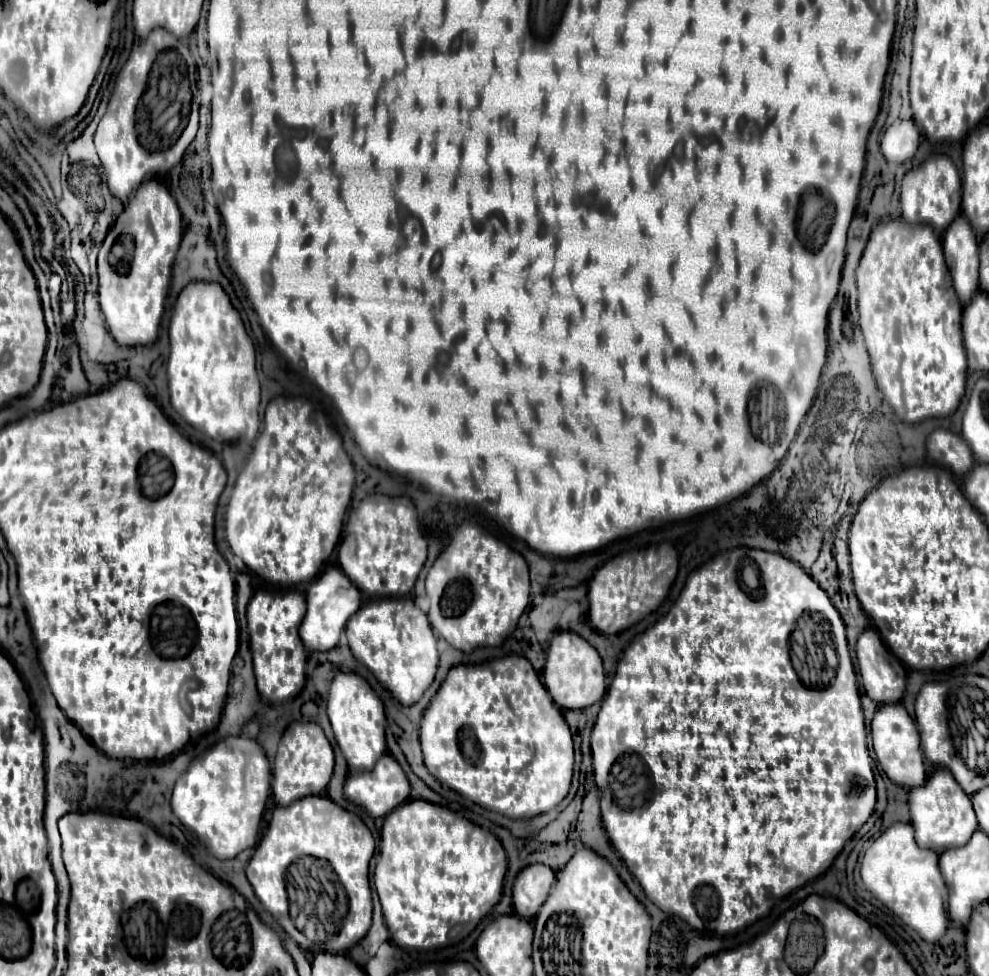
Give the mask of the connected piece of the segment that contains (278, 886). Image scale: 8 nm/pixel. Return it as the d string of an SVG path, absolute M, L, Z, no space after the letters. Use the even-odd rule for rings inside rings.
M307 796L289 806L279 806L273 812L273 820L247 864L247 878L263 908L283 926L299 948L309 952L341 954L355 946L372 924L373 904L367 868L373 850L375 840L359 816L343 810L327 796ZM289 896L319 896L325 902L325 938L305 938L305 934L295 928L293 920L289 918Z

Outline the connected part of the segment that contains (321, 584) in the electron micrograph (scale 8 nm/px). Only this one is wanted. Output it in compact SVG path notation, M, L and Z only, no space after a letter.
M329 568L325 570L307 590L307 614L299 626L301 642L307 650L331 650L341 636L341 630L345 628L347 620L359 610L361 606L361 592L355 588L355 584L339 570Z

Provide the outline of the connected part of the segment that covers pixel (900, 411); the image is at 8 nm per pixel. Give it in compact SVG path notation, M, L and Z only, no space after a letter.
M891 220L891 222L879 222L875 226L875 232L871 232L871 238L867 242L867 248L863 252L863 260L859 264L857 272L857 286L859 286L859 324L861 332L871 356L871 366L873 366L873 376L877 382L877 388L881 390L885 402L893 408L895 416L907 424L917 424L927 418L943 418L951 416L961 398L965 396L965 382L967 382L967 356L963 348L963 334L961 334L961 304L959 298L955 296L955 290L951 288L951 274L947 272L947 264L943 260L943 248L941 240L935 236L933 228L927 228L927 224L907 224L901 220Z

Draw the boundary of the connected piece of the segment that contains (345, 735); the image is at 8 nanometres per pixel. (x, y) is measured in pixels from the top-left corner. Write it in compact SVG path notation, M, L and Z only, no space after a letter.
M339 672L331 682L327 714L347 766L351 770L373 768L375 760L385 754L385 712L373 688L353 672Z

